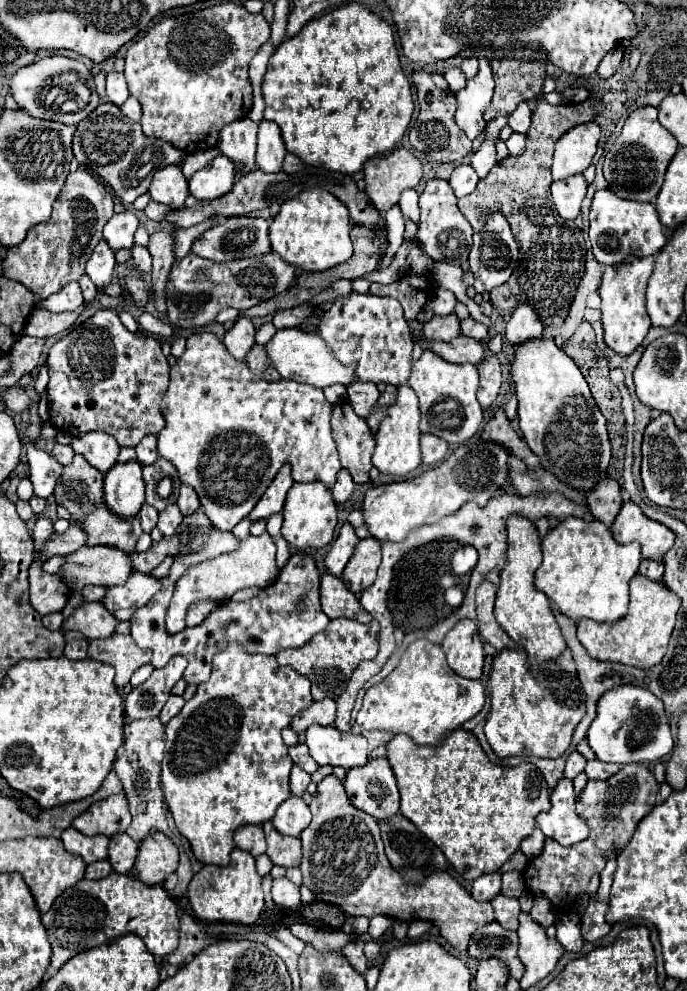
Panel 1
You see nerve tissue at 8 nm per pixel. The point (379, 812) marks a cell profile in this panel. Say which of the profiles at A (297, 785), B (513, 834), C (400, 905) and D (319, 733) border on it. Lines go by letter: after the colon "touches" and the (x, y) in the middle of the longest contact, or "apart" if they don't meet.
A: apart
B: touches (396, 782)
C: touches (354, 805)
D: touches (359, 765)

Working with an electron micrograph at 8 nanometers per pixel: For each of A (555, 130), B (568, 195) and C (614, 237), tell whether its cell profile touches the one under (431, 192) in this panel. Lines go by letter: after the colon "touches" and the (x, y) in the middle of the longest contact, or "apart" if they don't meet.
A: touches (465, 216)
B: apart
C: apart

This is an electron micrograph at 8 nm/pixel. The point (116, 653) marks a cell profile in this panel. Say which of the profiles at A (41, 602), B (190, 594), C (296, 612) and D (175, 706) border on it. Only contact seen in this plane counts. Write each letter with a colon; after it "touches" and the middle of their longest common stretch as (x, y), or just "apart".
A: apart
B: apart
C: touches (141, 646)
D: apart

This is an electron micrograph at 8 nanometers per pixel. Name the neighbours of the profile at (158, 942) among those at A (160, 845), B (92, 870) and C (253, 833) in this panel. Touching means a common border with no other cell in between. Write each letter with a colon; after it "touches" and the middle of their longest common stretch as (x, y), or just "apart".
A: touches (143, 882)
B: touches (97, 879)
C: apart

